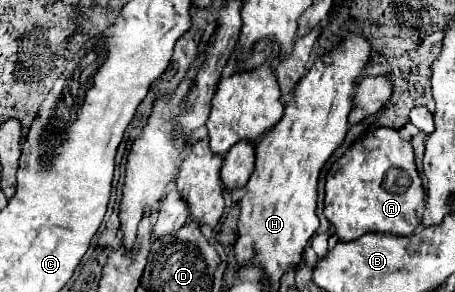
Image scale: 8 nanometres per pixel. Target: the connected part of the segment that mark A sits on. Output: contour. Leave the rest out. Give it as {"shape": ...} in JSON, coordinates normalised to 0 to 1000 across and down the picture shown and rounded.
{"shape":[[[818,438],[804,466],[782,479],[756,527],[743,541],[721,596],[716,596],[716,678],[712,678],[712,733],[734,774],[738,808],[752,829],[769,829],[813,795],[857,801],[857,808],[901,808],[914,774],[927,760],[936,699],[936,658],[927,637],[927,610],[919,596],[910,521],[901,486],[884,479],[866,438]]]}

